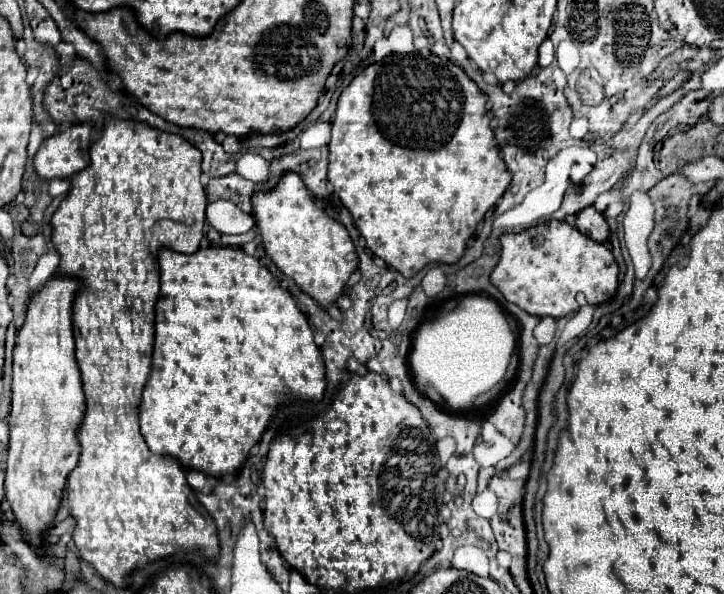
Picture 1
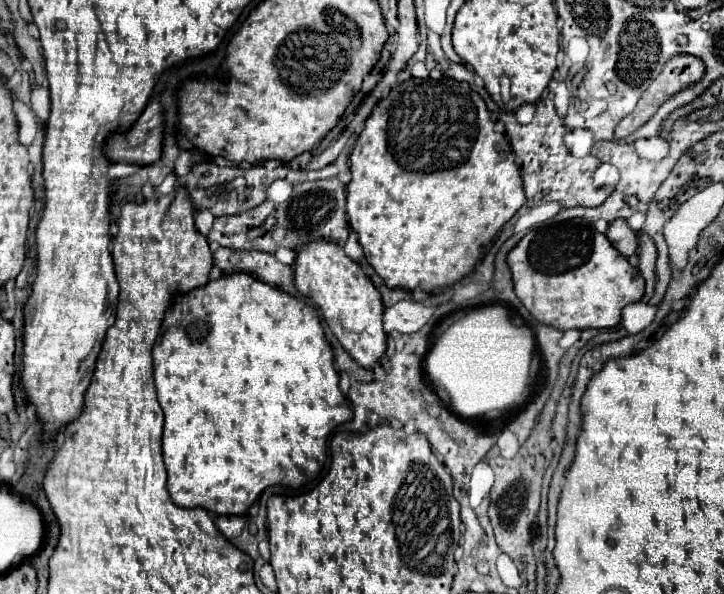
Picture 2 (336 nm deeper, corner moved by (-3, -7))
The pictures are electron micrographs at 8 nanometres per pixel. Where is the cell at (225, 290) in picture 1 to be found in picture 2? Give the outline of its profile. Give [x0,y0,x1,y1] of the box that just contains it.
[154,272,352,516]

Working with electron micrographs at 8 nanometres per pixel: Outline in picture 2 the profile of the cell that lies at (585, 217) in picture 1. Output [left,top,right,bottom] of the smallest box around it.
[606,220,638,256]

